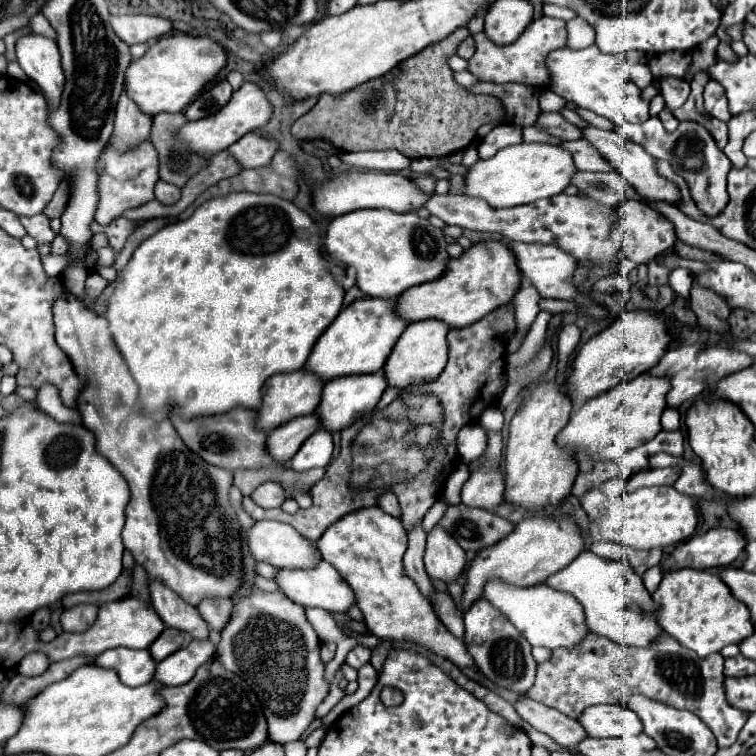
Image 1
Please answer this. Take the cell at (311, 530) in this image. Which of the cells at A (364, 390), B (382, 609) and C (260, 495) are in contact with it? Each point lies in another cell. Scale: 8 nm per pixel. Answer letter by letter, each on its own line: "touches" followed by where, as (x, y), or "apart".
A: touches (348, 426)
B: touches (344, 516)
C: touches (261, 506)

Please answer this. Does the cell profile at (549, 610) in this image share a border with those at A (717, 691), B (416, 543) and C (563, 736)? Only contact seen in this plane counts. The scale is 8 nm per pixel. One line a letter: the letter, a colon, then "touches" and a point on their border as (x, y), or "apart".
A: touches (570, 647)
B: apart
C: apart

